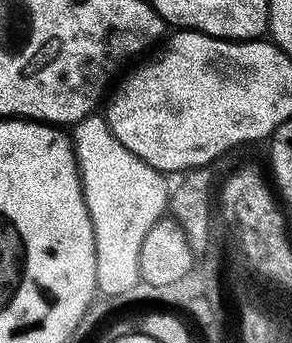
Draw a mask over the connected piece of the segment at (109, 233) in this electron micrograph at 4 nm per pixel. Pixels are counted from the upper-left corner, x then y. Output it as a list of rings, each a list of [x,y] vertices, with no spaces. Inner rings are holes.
[[[101,114],[89,115],[81,119],[72,128],[74,158],[78,160],[78,174],[82,176],[82,192],[86,198],[86,208],[94,226],[94,244],[96,245],[96,277],[98,291],[106,295],[126,295],[134,286],[139,286],[140,247],[148,235],[149,229],[160,218],[163,218],[169,206],[170,183],[163,172],[136,157],[110,132],[105,118]]]

